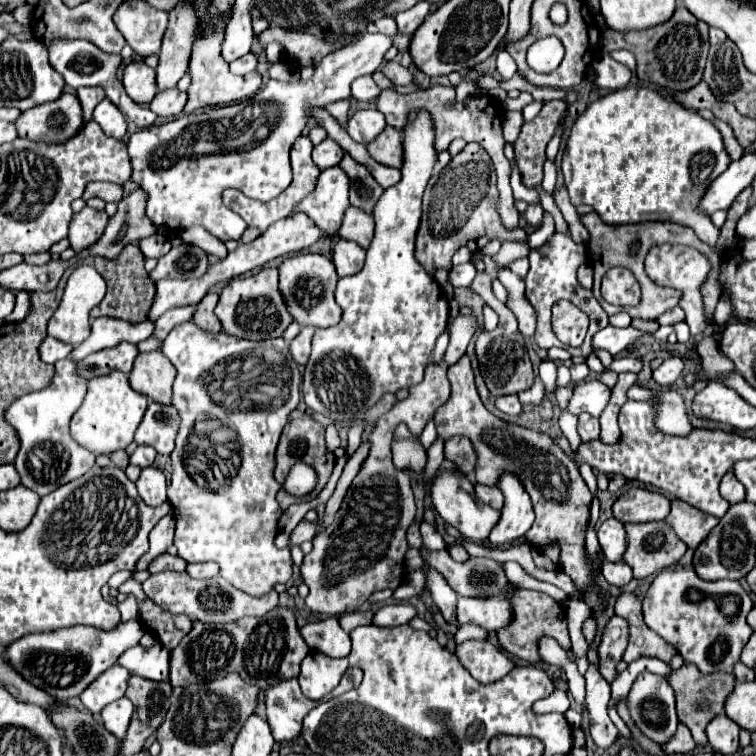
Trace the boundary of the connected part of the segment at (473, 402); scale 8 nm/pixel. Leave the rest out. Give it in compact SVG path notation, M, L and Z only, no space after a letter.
M463 356L453 368L449 368L447 376L451 382L451 398L445 406L439 408L439 412L433 418L437 434L443 440L453 436L467 436L471 440L477 454L477 482L497 486L503 472L511 472L521 480L523 488L531 496L535 510L535 522L525 534L529 538L529 544L547 544L549 540L557 540L561 548L559 568L565 574L569 574L581 590L587 590L587 586L595 580L597 574L585 558L585 530L589 522L589 508L593 496L585 480L581 478L577 464L567 452L559 448L559 444L549 434L509 424L493 416L483 406L477 394L471 362L467 356Z

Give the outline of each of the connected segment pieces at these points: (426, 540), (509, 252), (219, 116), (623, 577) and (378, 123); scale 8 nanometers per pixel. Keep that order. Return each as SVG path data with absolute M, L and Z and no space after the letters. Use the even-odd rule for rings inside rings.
M421 522L421 536L423 536L423 548L431 548L431 550L439 550L445 546L441 534L437 532L437 528L429 522Z
M505 241L501 245L499 252L493 256L494 262L499 267L506 266L511 263L511 260L515 258L521 258L521 256L527 256L527 246L521 244L521 242Z
M365 34L355 44L347 44L347 48L339 48L329 52L315 68L311 80L283 84L279 80L271 80L271 86L265 86L257 96L243 100L225 108L211 108L203 112L193 112L191 116L179 116L173 122L165 122L153 128L143 128L129 138L129 156L133 164L131 180L137 182L149 194L147 200L147 216L155 226L167 226L171 230L183 230L189 226L203 226L207 232L217 236L219 240L239 240L245 232L247 224L233 214L223 202L221 194L225 188L237 188L249 198L259 198L269 202L277 198L291 184L291 164L289 150L293 142L301 136L305 126L313 120L311 110L325 108L337 100L351 98L351 82L359 76L371 74L381 66L385 52L392 46L392 40L382 34Z
M603 562L601 574L609 584L619 586L619 588L627 586L631 582L631 578L633 578L633 572L625 562L615 562L615 564L613 562Z
M369 108L369 110L359 110L353 114L353 118L347 124L347 132L355 142L369 144L383 132L385 126L387 126L385 116L381 116L377 108Z

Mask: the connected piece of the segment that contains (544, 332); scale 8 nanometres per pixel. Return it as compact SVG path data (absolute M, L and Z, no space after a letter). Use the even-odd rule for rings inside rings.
M555 232L547 246L541 246L537 250L531 250L529 254L529 262L531 262L531 268L529 268L529 274L525 278L525 284L527 284L527 300L531 302L531 306L535 308L537 312L537 332L535 332L535 342L539 348L553 348L553 346L561 346L561 342L557 340L553 328L551 328L551 308L553 304L557 304L559 300L569 300L571 304L575 304L577 308L581 308L587 316L589 316L589 330L585 336L583 346L579 348L565 348L569 350L573 356L589 356L593 352L593 336L595 332L603 330L609 322L607 322L607 312L599 306L599 302L595 300L593 292L591 290L585 290L579 282L577 282L577 268L579 264L585 260L585 246L583 244L575 244L571 240L571 236L565 236L561 232Z

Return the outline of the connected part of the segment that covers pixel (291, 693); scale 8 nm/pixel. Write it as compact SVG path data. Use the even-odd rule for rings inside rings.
M283 680L281 684L269 688L267 696L267 718L277 742L287 742L299 736L301 722L305 714L317 706L317 702L303 696L299 682Z

